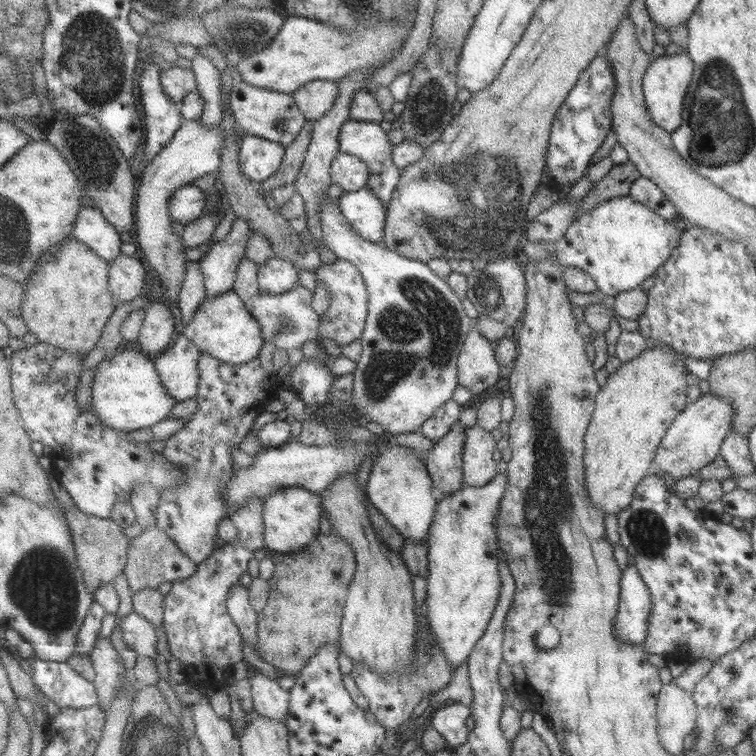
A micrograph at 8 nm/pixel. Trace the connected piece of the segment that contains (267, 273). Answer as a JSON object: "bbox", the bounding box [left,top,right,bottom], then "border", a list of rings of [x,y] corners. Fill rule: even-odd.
{"bbox":[259,256,300,294],"border":[[[275,256],[260,266],[259,282],[265,293],[284,294],[300,285],[299,265]]]}

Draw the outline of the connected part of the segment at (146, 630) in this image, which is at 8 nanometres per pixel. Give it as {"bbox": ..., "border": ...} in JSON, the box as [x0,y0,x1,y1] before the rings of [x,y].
{"bbox":[120,610,157,656],"border":[[[135,610],[122,619],[120,623],[124,642],[138,655],[157,656],[157,628],[147,618]]]}

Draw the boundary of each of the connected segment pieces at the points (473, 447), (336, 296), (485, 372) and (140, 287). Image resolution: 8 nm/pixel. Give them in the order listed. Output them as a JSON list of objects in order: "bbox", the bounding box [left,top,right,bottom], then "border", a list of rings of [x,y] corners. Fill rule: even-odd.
[{"bbox":[461,424,497,487],"border":[[[475,424],[465,429],[463,452],[461,452],[464,486],[480,487],[497,474],[495,443],[489,432]]]},{"bbox":[316,259,369,347],"border":[[[339,259],[327,265],[321,265],[316,271],[317,283],[323,283],[330,295],[327,310],[320,316],[320,336],[316,340],[323,346],[323,340],[335,342],[339,347],[363,339],[366,321],[369,315],[369,292],[364,276],[355,264],[349,260]]]},{"bbox":[457,328,499,395],"border":[[[469,328],[457,357],[458,384],[473,395],[493,387],[499,378],[499,364],[491,342],[475,328]]]},{"bbox":[110,254,147,304],"border":[[[121,254],[110,262],[110,288],[118,304],[131,304],[146,289],[147,270],[135,256]]]}]

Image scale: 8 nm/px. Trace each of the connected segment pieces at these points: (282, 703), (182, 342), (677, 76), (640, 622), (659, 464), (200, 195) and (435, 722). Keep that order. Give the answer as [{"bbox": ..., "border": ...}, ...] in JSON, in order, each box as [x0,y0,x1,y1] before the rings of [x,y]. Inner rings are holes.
[{"bbox":[251,669,291,722],"border":[[[257,669],[251,670],[254,710],[256,714],[287,722],[291,709],[291,692],[280,681],[270,679]]]},{"bbox":[156,335,202,403],"border":[[[181,335],[169,350],[156,358],[165,389],[176,403],[198,397],[201,353],[202,350],[193,341]]]},{"bbox":[642,52,693,133],"border":[[[684,52],[670,56],[652,57],[643,73],[642,91],[644,103],[651,120],[668,133],[681,124],[681,111],[689,83],[691,82],[693,63]]]},{"bbox":[613,559,653,645],"border":[[[630,559],[627,568],[621,571],[619,586],[619,606],[613,625],[615,634],[619,640],[642,645],[646,637],[647,617],[653,600]]]},{"bbox":[651,393,733,480],"border":[[[711,393],[701,395],[693,403],[687,403],[661,437],[652,460],[651,472],[659,477],[666,472],[674,480],[695,476],[721,450],[721,441],[725,440],[727,431],[731,428],[731,419],[733,408],[730,403]]]},{"bbox":[169,183,207,226],"border":[[[191,183],[177,189],[169,204],[171,204],[173,220],[186,226],[202,217],[207,211],[207,194]]]},{"bbox":[430,702,471,748],"border":[[[450,702],[432,713],[430,724],[444,738],[446,745],[450,748],[456,748],[464,744],[467,737],[471,735],[465,725],[467,718],[470,718],[468,706]]]}]

